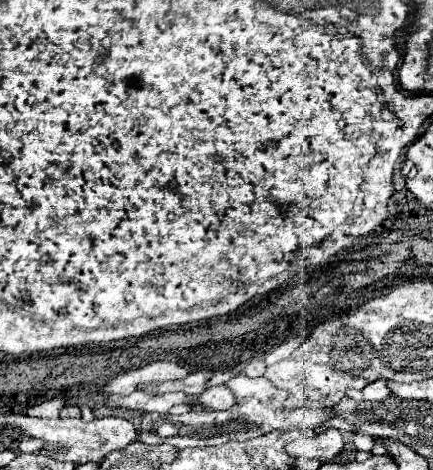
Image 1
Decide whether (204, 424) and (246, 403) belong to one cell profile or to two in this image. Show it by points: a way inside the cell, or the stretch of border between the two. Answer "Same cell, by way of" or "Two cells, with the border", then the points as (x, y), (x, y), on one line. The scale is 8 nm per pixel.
Same cell, by way of (235, 424)

